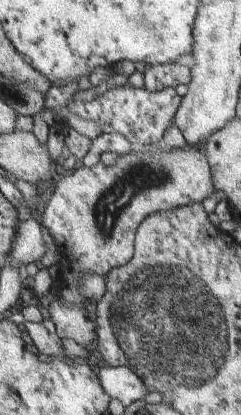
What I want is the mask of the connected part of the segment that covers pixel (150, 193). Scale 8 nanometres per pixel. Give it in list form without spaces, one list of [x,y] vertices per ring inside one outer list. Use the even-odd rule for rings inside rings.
[[[188,146],[185,149],[172,149],[170,151],[143,151],[142,153],[131,151],[130,153],[119,157],[119,159],[117,159],[117,165],[113,165],[113,167],[103,165],[101,162],[92,167],[83,165],[82,168],[75,170],[70,175],[63,177],[59,181],[55,181],[51,198],[45,207],[41,221],[43,222],[43,225],[49,228],[50,235],[57,245],[59,255],[63,256],[63,259],[59,260],[61,267],[60,274],[54,282],[55,289],[51,291],[54,298],[47,309],[50,318],[53,319],[56,325],[56,332],[59,337],[63,339],[73,339],[73,341],[77,341],[81,346],[89,345],[89,343],[95,339],[98,324],[97,321],[93,321],[93,319],[89,317],[89,311],[87,311],[88,301],[81,295],[81,283],[83,283],[85,275],[87,275],[87,273],[99,273],[99,275],[105,276],[113,268],[127,265],[136,255],[136,235],[138,234],[139,228],[149,216],[152,216],[154,213],[168,212],[169,209],[183,208],[184,205],[191,205],[191,203],[203,203],[205,199],[209,199],[209,197],[215,193],[215,187],[213,187],[210,171],[211,169],[209,168],[209,163],[207,163],[207,157],[205,157],[201,148]]]

